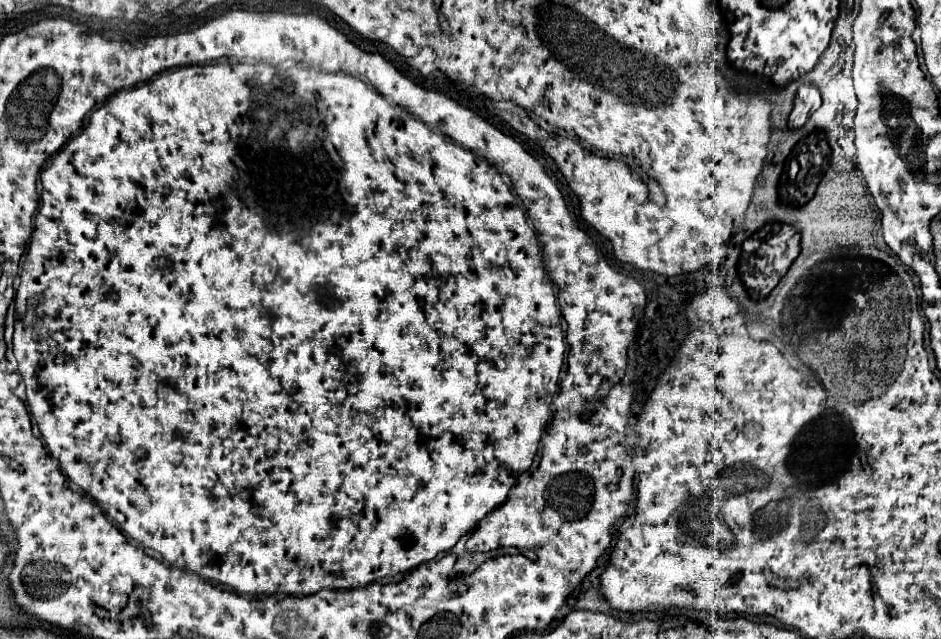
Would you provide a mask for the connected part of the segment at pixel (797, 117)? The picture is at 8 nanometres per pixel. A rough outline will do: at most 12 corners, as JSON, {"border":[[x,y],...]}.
{"border":[[801,86],[789,128],[801,128],[819,106],[819,90]]}

